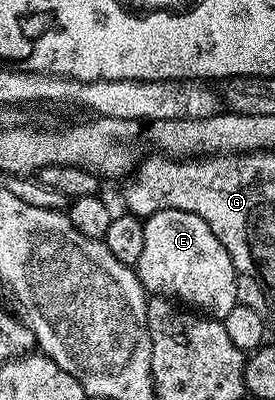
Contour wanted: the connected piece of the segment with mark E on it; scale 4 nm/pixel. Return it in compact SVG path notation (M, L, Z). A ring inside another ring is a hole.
M156 210L156 214L142 220L142 225L144 250L140 253L140 262L136 266L136 271L147 293L173 298L211 318L226 316L228 310L238 305L236 282L239 271L235 268L232 258L228 258L228 250L220 246L220 238L212 234L204 218L196 218L196 214L188 214L188 210Z

